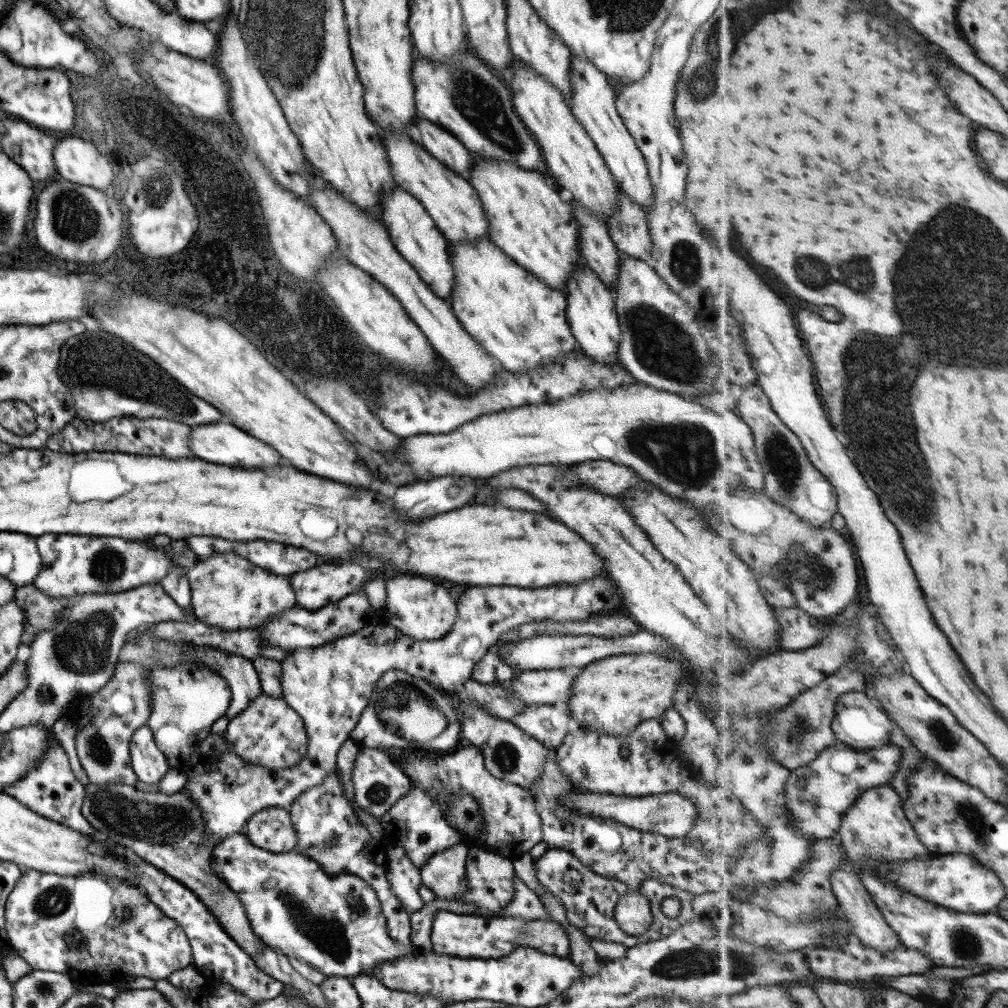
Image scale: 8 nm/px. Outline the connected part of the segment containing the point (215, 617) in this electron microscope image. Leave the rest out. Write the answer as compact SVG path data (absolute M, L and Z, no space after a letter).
M234 552L213 554L209 560L198 559L195 566L184 568L184 571L194 602L194 618L210 626L229 631L256 629L270 617L297 606L296 595L286 578L256 568L250 560Z

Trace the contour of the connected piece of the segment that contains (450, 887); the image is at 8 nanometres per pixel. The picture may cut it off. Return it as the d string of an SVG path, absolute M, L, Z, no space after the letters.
M459 842L450 846L445 851L434 853L434 855L426 859L426 865L420 867L422 884L428 886L438 899L446 899L447 901L458 901L459 896L466 889L466 859L470 847L467 844Z

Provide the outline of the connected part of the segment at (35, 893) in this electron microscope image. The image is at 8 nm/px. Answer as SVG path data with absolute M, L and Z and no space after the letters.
M23 869L5 905L5 928L9 942L33 970L70 975L77 984L121 986L130 976L168 979L174 972L193 965L193 954L183 929L147 898L138 886L106 873L84 872L78 876Z

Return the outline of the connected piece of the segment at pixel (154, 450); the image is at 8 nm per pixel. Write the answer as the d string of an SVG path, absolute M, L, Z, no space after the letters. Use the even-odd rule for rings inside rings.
M115 417L102 422L85 422L73 419L64 429L48 438L46 447L53 452L126 452L126 454L142 454L142 456L164 456L164 458L182 458L192 456L188 450L188 439L191 428L174 421L158 418L128 419Z

